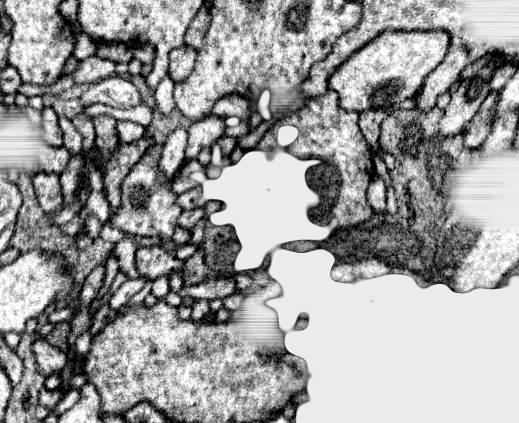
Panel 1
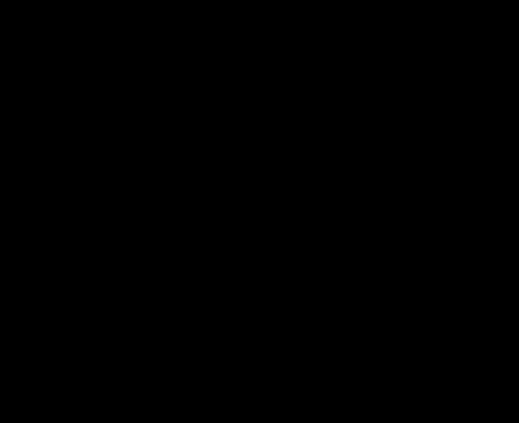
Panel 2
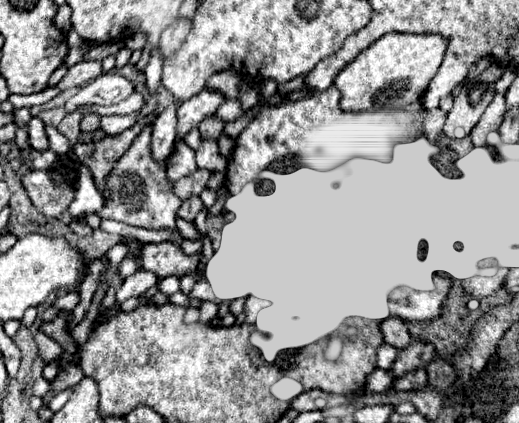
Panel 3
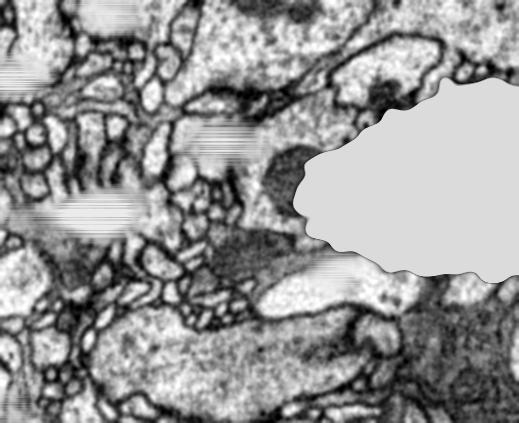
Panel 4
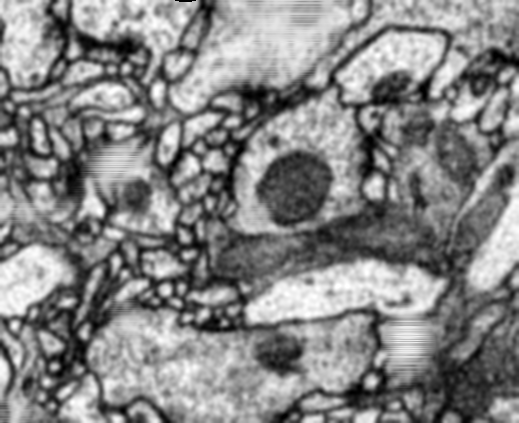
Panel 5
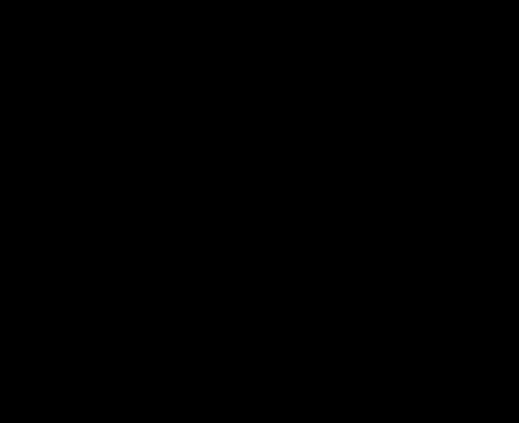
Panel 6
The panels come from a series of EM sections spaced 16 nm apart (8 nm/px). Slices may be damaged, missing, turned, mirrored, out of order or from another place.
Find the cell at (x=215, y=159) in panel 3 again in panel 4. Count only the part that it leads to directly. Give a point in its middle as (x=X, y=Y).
(x=214, y=167)

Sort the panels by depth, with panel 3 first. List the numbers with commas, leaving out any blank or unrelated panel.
3, 5, 1, 4

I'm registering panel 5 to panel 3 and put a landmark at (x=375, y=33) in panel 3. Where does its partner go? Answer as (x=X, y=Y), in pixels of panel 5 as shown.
(x=375, y=28)

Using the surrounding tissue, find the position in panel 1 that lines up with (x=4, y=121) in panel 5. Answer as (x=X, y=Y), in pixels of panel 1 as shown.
(x=16, y=112)

